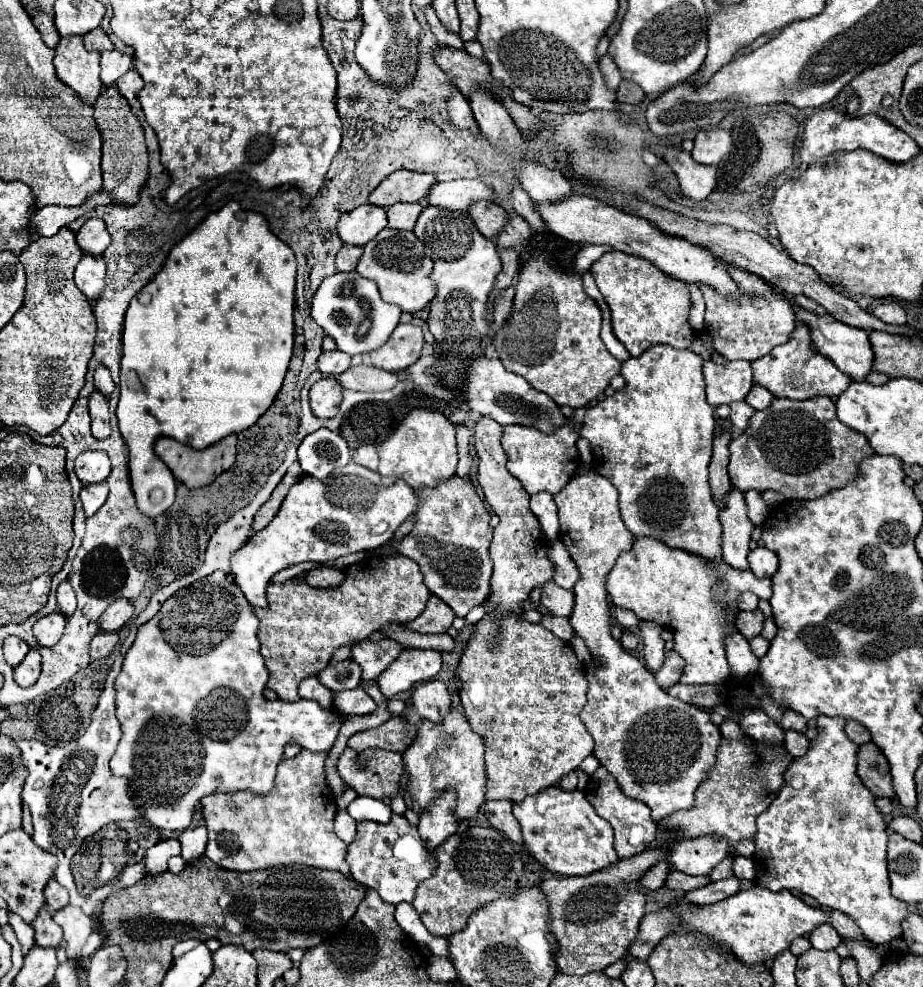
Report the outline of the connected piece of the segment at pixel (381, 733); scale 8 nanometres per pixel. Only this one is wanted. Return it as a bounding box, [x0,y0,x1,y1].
[348,717,416,751]

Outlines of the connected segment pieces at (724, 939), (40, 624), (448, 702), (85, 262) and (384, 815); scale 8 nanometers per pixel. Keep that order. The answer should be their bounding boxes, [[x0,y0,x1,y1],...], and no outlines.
[[674,885,828,965],[34,611,66,647],[412,681,452,723],[76,255,106,303],[346,797,392,823]]

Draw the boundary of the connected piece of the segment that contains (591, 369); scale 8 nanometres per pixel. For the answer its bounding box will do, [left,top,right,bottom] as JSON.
[492,251,620,409]

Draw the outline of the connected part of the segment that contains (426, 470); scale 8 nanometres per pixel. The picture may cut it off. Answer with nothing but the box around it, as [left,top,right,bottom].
[378,409,458,487]

